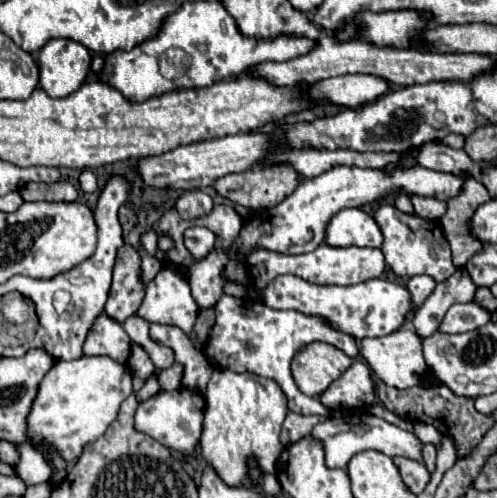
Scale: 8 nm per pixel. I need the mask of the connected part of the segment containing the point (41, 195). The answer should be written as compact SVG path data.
M67 181L57 183L29 183L21 189L25 201L47 201L47 203L61 203L61 201L77 201L77 189Z

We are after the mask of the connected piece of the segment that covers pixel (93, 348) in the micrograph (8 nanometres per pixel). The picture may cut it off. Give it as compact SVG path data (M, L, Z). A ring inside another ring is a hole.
M105 315L97 317L83 345L83 355L85 357L107 355L113 361L125 365L129 359L129 353L131 353L131 341L125 329L111 317L105 317Z

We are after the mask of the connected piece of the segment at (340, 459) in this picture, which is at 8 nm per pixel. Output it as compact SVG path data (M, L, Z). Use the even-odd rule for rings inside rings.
M355 413L355 415L341 415L341 417L329 417L321 423L317 423L313 427L311 433L317 441L323 443L325 449L325 465L329 469L345 469L349 459L355 453L367 451L367 449L375 449L379 453L385 453L389 457L401 455L401 457L409 457L409 459L417 459L421 461L421 441L409 433L399 429L397 425L387 423L385 419L379 419L375 415L367 415L367 413Z

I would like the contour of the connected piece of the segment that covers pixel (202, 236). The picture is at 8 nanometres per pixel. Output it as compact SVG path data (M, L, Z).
M191 227L185 231L185 247L193 261L203 261L215 249L217 235L207 227Z

